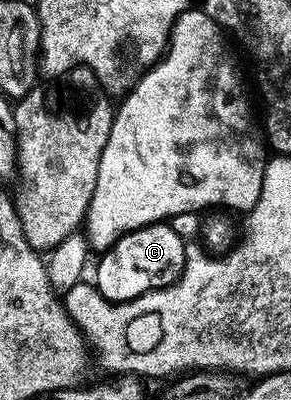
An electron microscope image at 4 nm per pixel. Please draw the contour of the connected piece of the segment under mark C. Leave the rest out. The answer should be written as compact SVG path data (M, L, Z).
M169 223L146 224L118 237L112 247L105 249L98 260L98 273L92 277L99 294L105 300L121 302L137 300L147 292L167 288L182 274L186 264L187 241L172 230Z

